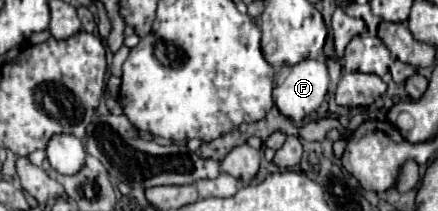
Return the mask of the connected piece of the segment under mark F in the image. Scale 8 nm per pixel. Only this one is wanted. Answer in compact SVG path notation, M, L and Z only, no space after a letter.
M304 59L292 67L274 85L274 103L284 117L300 123L316 111L328 91L328 69L324 61Z

